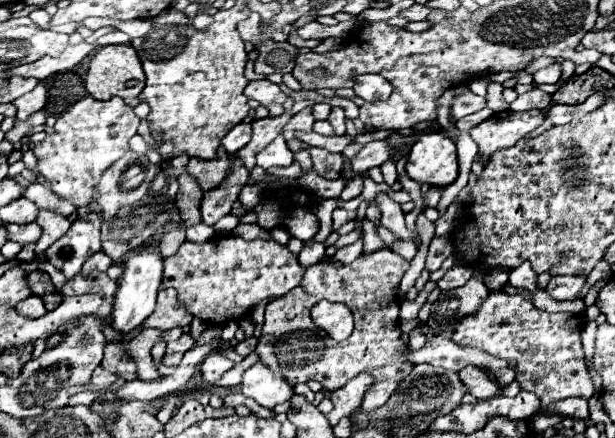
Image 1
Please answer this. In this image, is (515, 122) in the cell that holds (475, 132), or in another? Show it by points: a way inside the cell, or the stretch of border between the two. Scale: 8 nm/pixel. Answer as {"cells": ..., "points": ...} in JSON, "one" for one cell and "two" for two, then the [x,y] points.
{"cells":"one","points":[[489,140]]}

